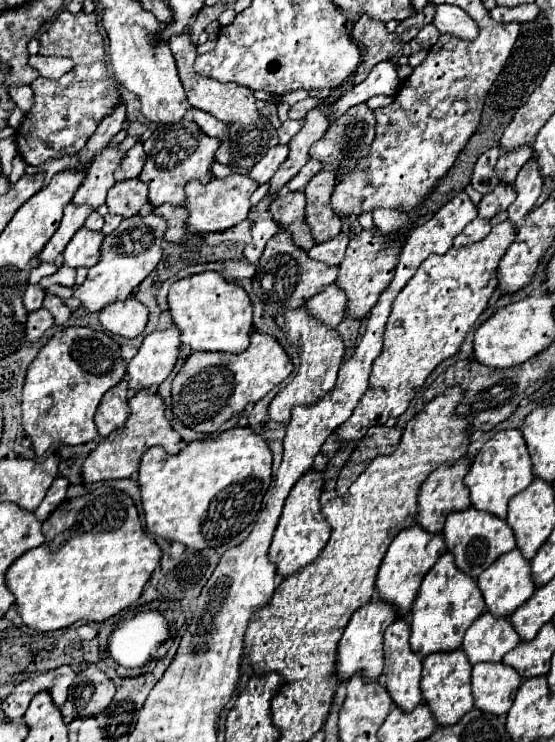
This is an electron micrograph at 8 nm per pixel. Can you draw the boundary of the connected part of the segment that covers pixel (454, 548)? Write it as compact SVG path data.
M474 507L448 515L444 525L444 543L446 549L454 555L456 567L462 573L470 575L472 579L476 579L484 569L488 569L500 555L516 547L514 533L504 519L498 519L496 515L488 515L486 511L476 511Z

